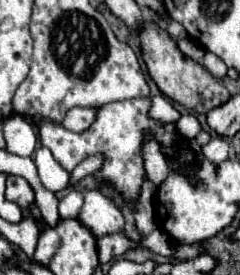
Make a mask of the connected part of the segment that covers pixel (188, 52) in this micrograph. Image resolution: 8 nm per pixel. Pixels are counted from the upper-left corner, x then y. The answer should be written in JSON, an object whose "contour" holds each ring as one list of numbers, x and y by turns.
{"contour":[[180,38,180,40,178,40,178,48,180,48,180,52,182,52,184,56,188,56,188,58,192,58,192,60,200,60,200,58,204,56,204,48,196,46,190,38]]}

